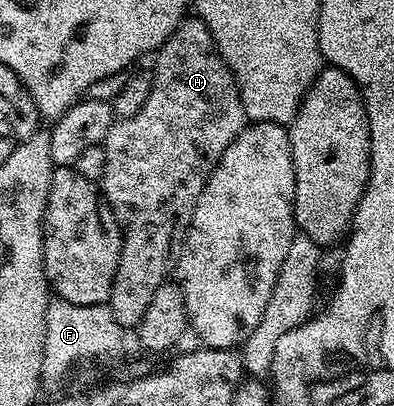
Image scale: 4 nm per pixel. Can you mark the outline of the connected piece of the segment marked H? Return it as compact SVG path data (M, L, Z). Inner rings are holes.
M197 16L184 18L183 23L171 33L171 38L159 47L154 55L153 85L145 108L137 116L120 118L105 136L105 172L101 183L101 198L106 209L113 212L115 222L123 231L123 247L117 264L117 276L111 285L109 305L117 324L124 328L138 327L153 292L174 275L175 265L183 254L187 229L197 200L225 148L233 144L249 119L239 95L239 85L231 74L227 62L215 47L209 28Z

